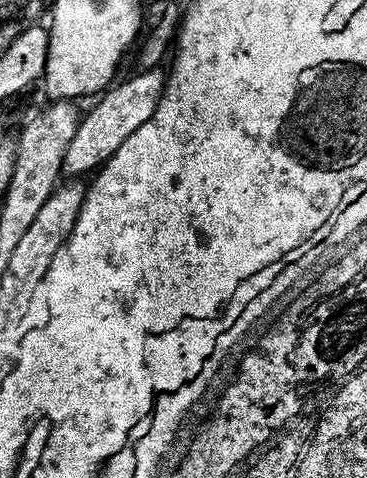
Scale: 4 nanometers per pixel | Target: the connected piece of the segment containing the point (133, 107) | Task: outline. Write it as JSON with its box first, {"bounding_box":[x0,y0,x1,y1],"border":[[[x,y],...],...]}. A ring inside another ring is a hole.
{"bounding_box":[63,69,166,177],"border":[[[144,69],[133,79],[113,86],[103,92],[100,104],[89,115],[85,114],[80,120],[77,132],[69,148],[66,149],[63,161],[63,174],[68,177],[84,177],[87,171],[95,172],[104,166],[126,145],[126,141],[156,112],[160,96],[164,94],[166,75],[160,69]]]}

